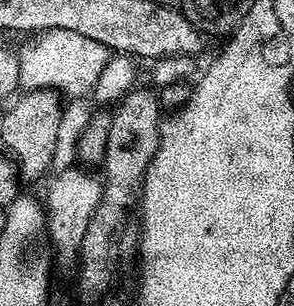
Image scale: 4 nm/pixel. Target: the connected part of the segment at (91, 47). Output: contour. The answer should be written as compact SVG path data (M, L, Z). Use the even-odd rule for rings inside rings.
M52 28L36 35L34 40L35 44L18 53L21 66L19 86L23 90L54 90L67 98L82 97L83 76L99 76L109 59L109 50L104 44L93 42L73 30Z

